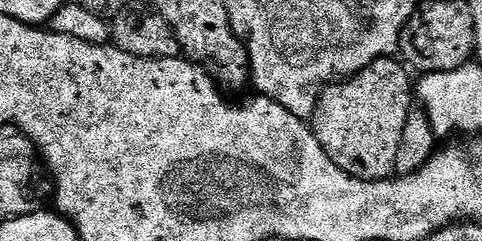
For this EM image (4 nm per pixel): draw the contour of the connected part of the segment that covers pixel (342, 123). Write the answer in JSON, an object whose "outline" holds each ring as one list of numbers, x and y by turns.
{"outline":[[385,58,374,62,356,76,333,83,320,97,320,107,314,117,318,142,339,168,359,180,391,180,396,172,402,132,406,130,406,122,414,111,414,76,412,80,413,73,407,67,404,69,398,61]]}

